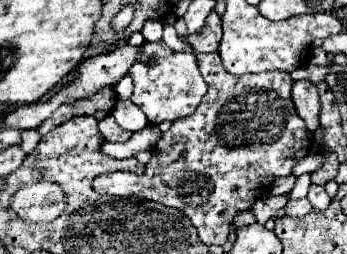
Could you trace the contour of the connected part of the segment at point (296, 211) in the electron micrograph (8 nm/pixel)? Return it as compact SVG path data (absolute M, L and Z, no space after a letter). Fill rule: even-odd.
M294 199L294 201L288 201L288 205L284 207L286 215L290 217L304 217L306 213L310 213L312 205L308 199Z

